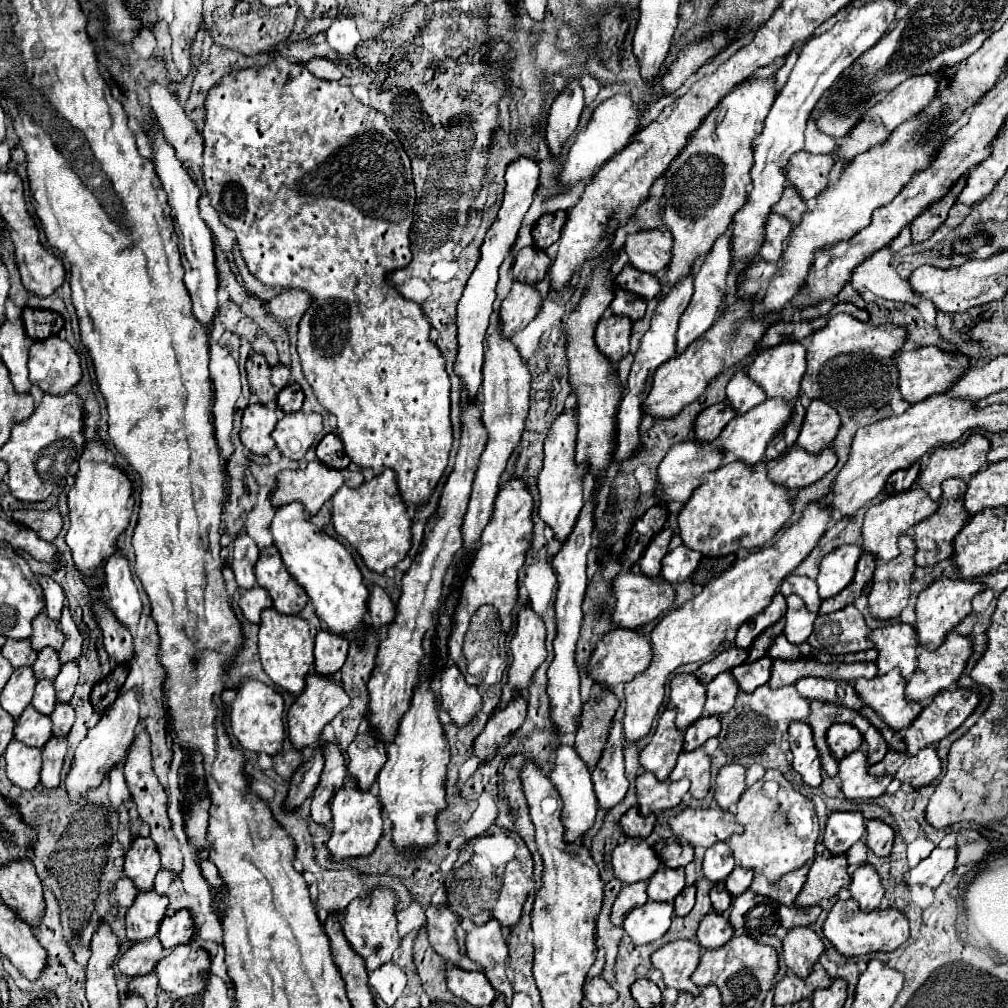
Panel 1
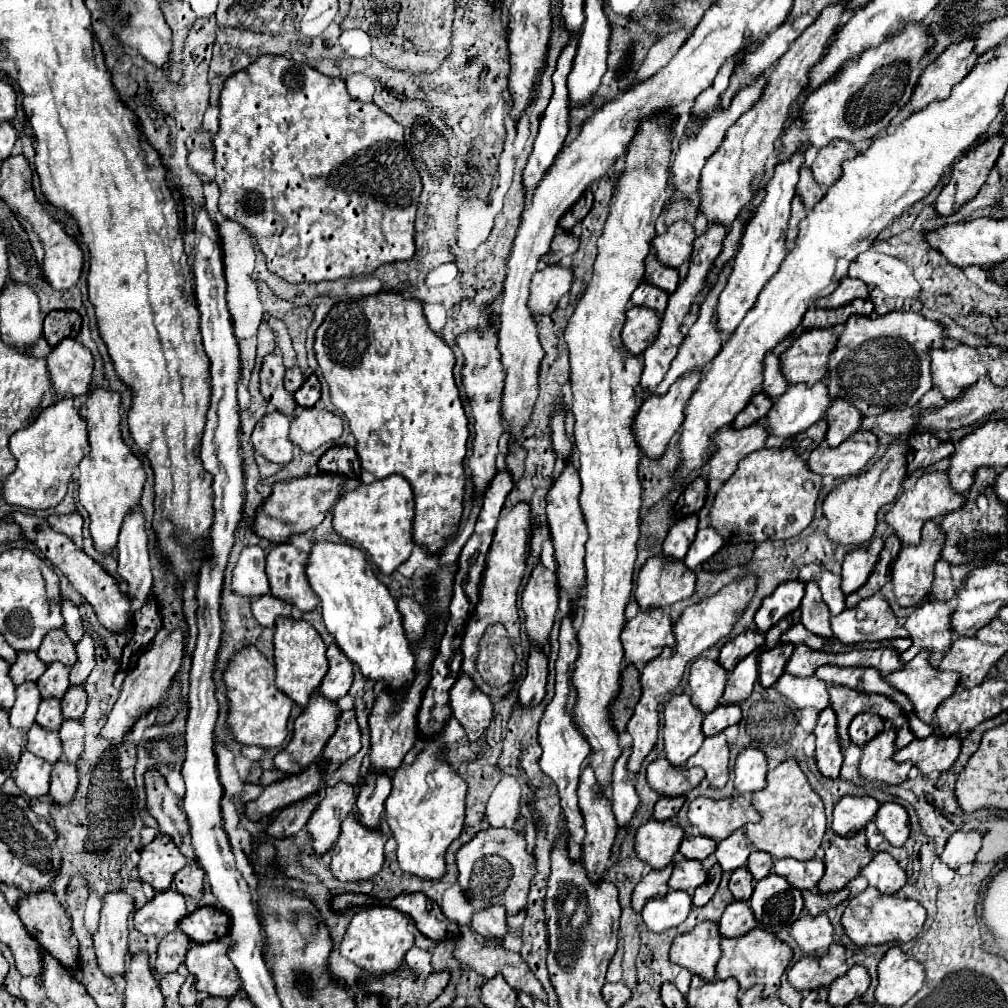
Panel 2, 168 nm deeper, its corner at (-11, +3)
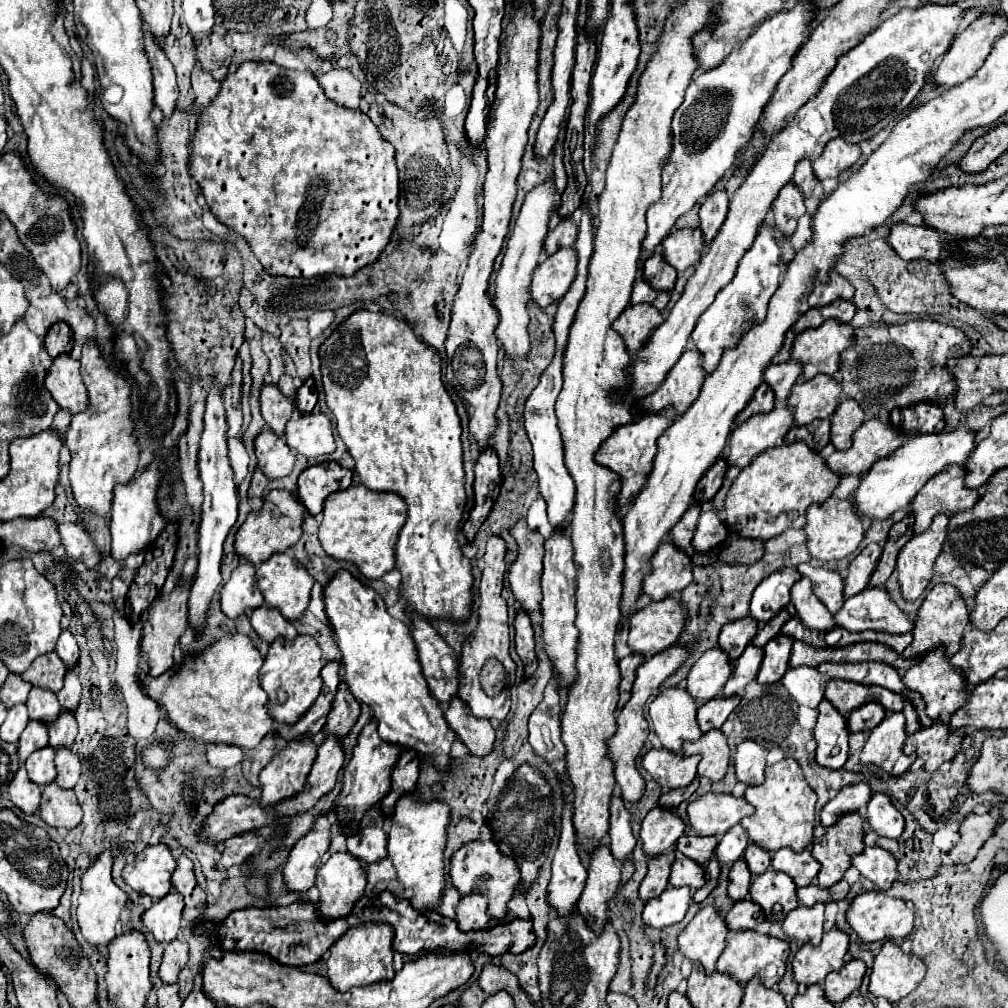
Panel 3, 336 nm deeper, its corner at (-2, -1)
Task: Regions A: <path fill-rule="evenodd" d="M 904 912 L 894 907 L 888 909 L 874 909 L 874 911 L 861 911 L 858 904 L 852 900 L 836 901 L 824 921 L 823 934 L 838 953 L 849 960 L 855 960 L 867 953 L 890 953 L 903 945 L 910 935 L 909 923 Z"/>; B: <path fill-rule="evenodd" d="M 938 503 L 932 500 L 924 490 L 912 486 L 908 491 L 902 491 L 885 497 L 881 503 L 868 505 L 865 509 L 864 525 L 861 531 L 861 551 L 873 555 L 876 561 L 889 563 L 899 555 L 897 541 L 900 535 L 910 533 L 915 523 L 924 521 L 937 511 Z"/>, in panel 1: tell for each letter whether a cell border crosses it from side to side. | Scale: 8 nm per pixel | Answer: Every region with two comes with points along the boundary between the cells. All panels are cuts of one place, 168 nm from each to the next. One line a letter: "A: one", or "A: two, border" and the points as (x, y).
A: one
B: one

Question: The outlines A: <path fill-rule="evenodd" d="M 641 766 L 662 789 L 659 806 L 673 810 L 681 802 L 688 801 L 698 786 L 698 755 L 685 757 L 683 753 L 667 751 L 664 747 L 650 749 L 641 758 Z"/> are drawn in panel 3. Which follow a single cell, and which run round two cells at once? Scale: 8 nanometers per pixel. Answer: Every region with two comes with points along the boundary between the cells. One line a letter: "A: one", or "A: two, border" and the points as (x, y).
A: two, border (695, 782), (693, 781), (686, 787), (670, 789), (662, 793)

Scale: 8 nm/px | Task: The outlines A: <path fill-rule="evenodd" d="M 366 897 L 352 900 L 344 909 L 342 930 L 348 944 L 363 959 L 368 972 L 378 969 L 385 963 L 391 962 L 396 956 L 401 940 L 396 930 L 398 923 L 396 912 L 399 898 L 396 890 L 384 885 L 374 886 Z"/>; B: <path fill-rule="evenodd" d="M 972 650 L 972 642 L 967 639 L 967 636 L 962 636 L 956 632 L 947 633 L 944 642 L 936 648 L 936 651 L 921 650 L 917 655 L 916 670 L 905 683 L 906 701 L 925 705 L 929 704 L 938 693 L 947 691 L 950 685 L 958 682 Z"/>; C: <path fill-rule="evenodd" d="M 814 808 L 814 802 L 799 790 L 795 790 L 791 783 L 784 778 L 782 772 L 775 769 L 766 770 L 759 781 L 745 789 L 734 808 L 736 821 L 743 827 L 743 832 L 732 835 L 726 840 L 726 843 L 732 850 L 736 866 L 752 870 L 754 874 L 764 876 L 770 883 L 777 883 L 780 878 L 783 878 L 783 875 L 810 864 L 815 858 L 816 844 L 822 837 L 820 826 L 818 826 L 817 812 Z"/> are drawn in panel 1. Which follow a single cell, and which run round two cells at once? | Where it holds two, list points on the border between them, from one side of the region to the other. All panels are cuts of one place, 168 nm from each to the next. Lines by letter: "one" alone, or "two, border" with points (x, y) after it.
A: one
B: one
C: one

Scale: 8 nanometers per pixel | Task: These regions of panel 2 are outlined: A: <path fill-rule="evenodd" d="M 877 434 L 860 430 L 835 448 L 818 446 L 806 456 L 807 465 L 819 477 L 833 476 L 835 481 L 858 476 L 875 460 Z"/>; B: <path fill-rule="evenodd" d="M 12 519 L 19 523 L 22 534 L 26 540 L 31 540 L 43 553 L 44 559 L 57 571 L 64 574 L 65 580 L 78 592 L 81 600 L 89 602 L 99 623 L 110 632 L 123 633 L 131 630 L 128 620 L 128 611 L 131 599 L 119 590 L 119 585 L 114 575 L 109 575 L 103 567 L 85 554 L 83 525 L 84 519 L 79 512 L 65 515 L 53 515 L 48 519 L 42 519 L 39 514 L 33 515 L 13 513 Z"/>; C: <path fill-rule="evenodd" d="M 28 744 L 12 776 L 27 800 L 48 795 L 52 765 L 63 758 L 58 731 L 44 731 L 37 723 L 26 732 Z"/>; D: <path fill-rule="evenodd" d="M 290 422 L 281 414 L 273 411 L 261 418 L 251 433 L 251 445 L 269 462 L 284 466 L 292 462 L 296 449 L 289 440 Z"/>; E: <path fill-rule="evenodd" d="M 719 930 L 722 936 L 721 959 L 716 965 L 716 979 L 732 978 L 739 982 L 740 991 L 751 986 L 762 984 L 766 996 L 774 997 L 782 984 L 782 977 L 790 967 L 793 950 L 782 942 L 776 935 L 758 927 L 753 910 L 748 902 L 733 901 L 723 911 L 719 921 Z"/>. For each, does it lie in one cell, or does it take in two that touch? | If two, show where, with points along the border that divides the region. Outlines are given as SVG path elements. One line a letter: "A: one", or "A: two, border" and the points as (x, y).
A: one
B: two, border (48, 519), (47, 522), (56, 531), (64, 533), (77, 547), (82, 549)
C: two, border (25, 749), (39, 758), (45, 759), (51, 765)
D: one
E: two, border (757, 927), (753, 927), (736, 937), (722, 938)

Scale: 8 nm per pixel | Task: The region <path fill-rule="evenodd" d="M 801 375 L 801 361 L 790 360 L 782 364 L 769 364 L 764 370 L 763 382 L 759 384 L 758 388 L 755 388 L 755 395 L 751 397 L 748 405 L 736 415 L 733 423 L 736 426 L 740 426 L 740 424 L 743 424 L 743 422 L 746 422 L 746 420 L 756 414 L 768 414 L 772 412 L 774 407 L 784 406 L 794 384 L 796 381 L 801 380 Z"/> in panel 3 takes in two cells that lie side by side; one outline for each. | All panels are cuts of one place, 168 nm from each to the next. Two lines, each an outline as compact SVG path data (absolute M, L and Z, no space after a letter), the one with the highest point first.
M790 360L782 364L771 363L764 370L764 383L770 386L775 395L775 407L784 406L785 402L792 391L796 381L801 380L802 365L801 361Z
M763 381L759 384L758 388L755 388L755 395L751 397L748 405L736 415L733 423L736 426L740 426L740 424L743 424L743 422L746 422L746 420L756 414L768 414L772 412L774 407L774 392L770 389L770 386Z

